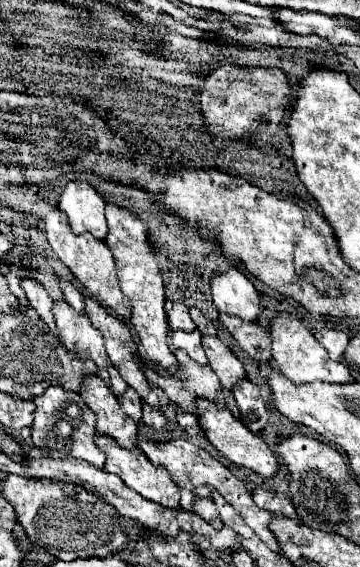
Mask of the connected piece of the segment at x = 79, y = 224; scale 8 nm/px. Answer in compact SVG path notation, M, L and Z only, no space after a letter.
M69 181L61 193L59 209L67 215L73 233L91 233L99 241L105 239L105 201L87 181Z

